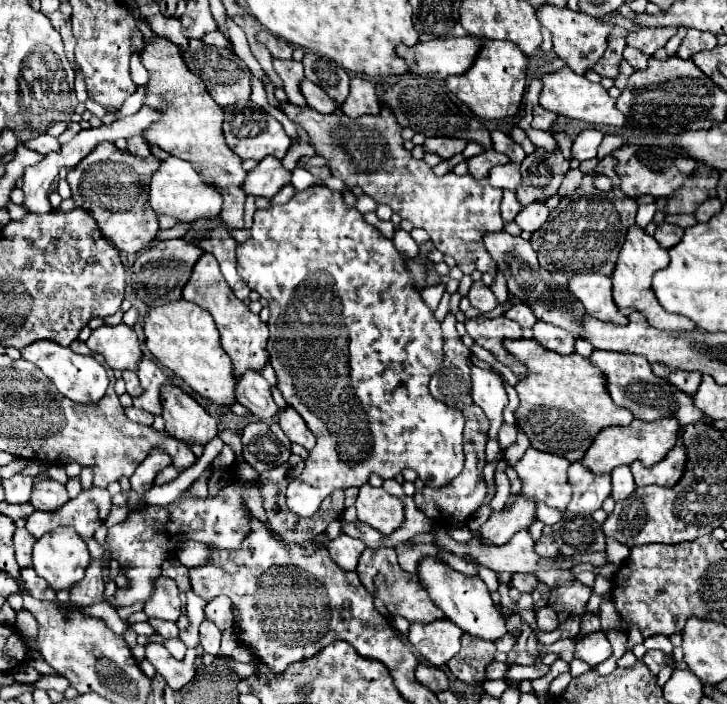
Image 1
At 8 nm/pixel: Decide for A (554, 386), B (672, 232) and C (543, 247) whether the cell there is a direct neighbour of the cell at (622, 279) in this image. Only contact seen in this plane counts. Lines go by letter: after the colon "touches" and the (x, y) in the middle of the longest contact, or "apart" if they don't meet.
A: apart
B: touches (659, 243)
C: touches (621, 248)

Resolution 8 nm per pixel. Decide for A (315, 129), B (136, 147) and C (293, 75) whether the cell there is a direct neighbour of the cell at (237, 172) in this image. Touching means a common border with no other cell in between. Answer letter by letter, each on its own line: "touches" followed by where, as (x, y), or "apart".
A: apart
B: touches (144, 139)
C: apart

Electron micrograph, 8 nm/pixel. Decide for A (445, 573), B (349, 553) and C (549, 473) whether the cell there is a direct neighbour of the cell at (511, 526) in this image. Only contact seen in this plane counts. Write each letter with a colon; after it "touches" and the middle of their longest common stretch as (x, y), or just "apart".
A: apart
B: apart
C: touches (526, 498)

